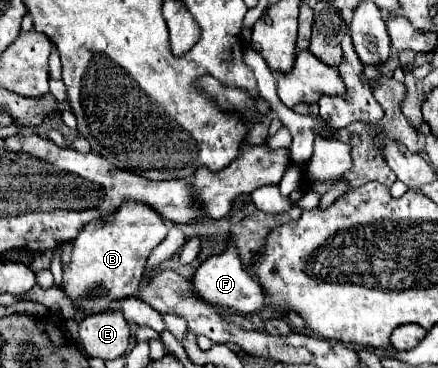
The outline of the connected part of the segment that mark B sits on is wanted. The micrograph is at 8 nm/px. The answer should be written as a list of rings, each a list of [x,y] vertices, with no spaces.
[[[128,200],[116,214],[100,220],[92,220],[80,236],[74,240],[72,264],[64,274],[62,288],[74,304],[98,312],[106,310],[112,300],[120,300],[136,294],[136,286],[142,282],[142,272],[150,252],[166,238],[168,222],[148,204]]]

